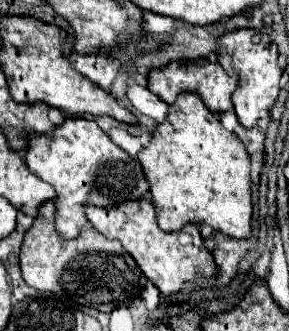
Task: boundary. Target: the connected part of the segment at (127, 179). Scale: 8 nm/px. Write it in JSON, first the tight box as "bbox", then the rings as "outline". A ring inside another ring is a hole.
{"bbox":[24,117,150,239],"outline":[[[66,117],[62,125],[56,125],[52,133],[38,135],[28,133],[24,161],[28,169],[42,181],[56,189],[56,233],[72,239],[82,227],[88,227],[84,217],[84,205],[94,203],[100,207],[114,205],[126,199],[150,199],[148,183],[142,175],[140,163],[126,151],[112,143],[112,139],[94,123],[84,117]]]}

